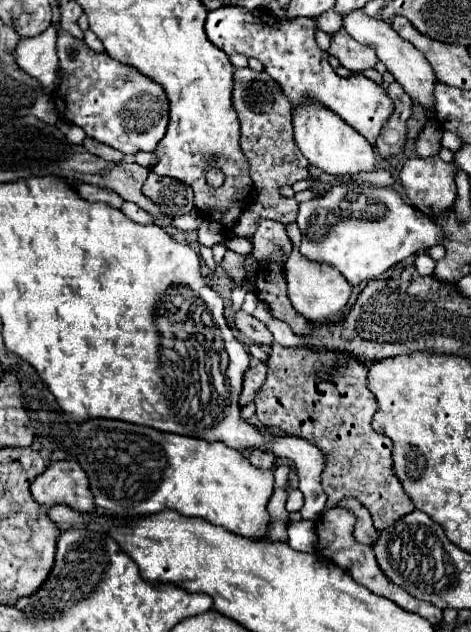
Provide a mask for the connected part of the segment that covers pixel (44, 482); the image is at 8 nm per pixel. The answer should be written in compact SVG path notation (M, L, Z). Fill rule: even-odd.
M76 460L50 464L46 472L32 482L30 490L32 498L46 508L64 504L80 514L96 512L94 496L88 488L88 478Z

